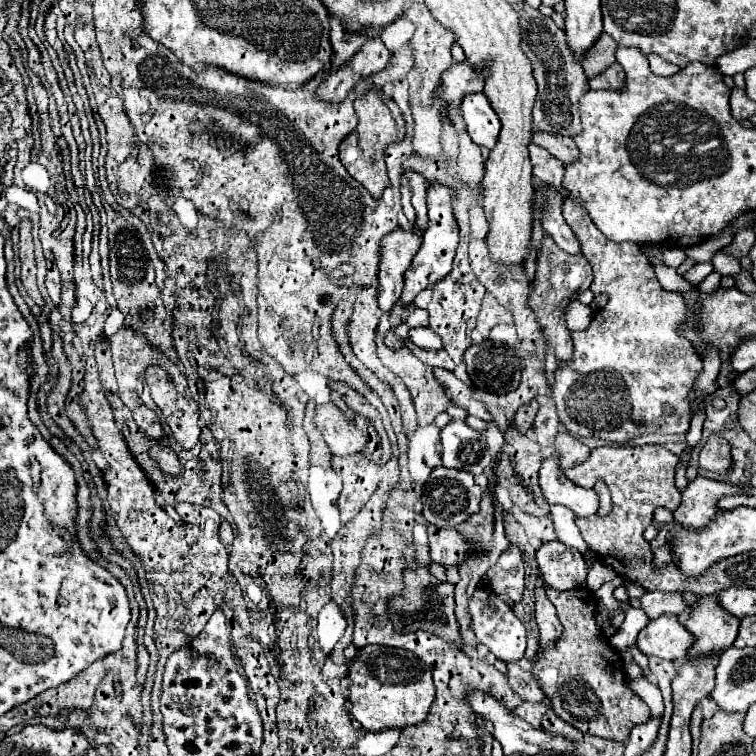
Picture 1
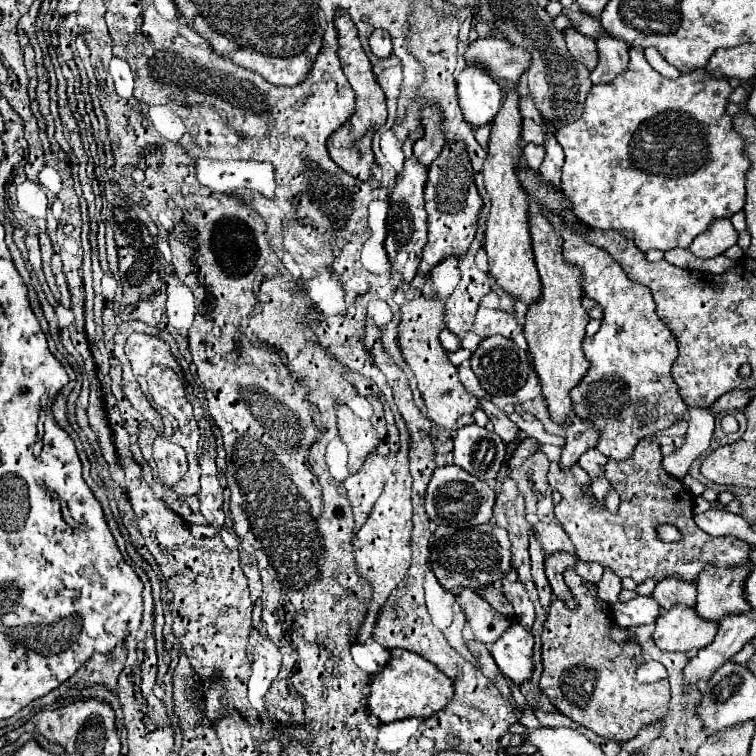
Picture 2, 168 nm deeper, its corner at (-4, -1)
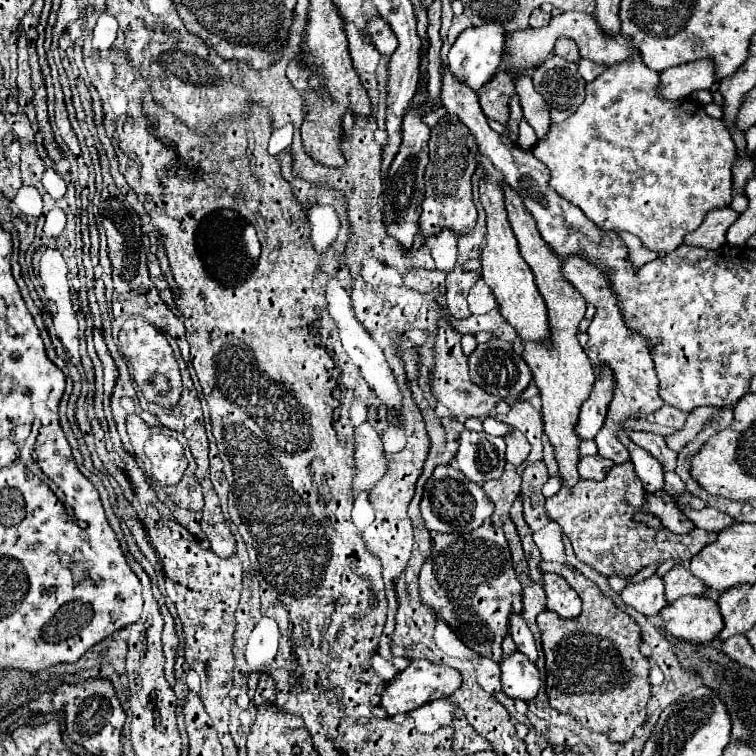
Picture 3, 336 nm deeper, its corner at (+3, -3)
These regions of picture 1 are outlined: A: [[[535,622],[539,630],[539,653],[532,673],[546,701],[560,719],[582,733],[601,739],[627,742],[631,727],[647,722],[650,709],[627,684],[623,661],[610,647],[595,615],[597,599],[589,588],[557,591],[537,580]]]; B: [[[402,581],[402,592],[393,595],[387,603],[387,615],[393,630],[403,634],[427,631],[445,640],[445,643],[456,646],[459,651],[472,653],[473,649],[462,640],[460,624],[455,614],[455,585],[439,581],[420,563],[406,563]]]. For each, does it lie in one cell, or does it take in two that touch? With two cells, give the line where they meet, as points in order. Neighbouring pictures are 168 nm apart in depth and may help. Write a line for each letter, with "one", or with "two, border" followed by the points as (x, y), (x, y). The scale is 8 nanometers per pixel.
A: two, border (545, 586), (544, 592), (555, 609), (562, 631), (549, 647), (539, 652)
B: one

